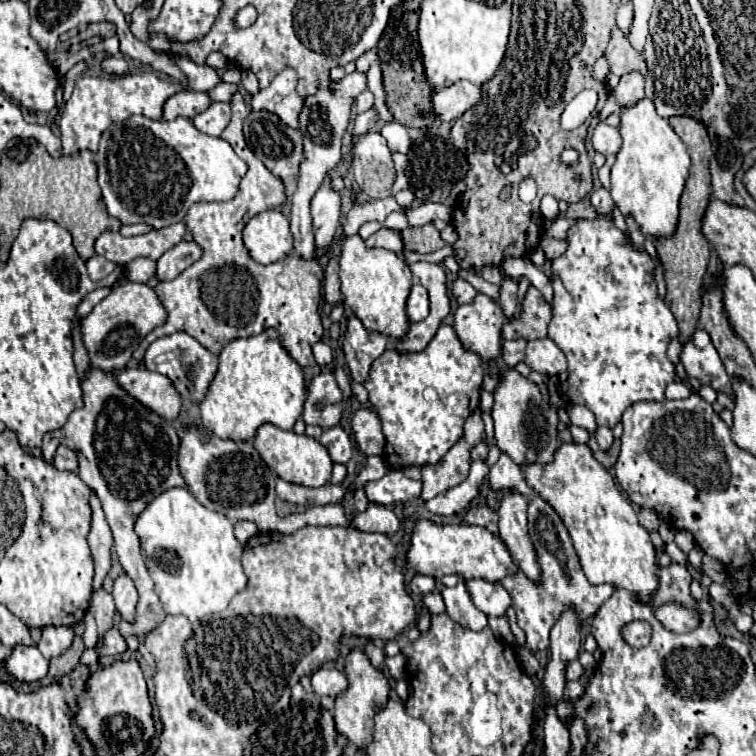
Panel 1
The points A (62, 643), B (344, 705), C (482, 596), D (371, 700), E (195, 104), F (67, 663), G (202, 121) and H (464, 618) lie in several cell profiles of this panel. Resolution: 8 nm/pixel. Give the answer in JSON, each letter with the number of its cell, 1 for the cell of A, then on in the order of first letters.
{"A":1,"B":2,"C":3,"D":2,"E":4,"F":5,"G":6,"H":7}

